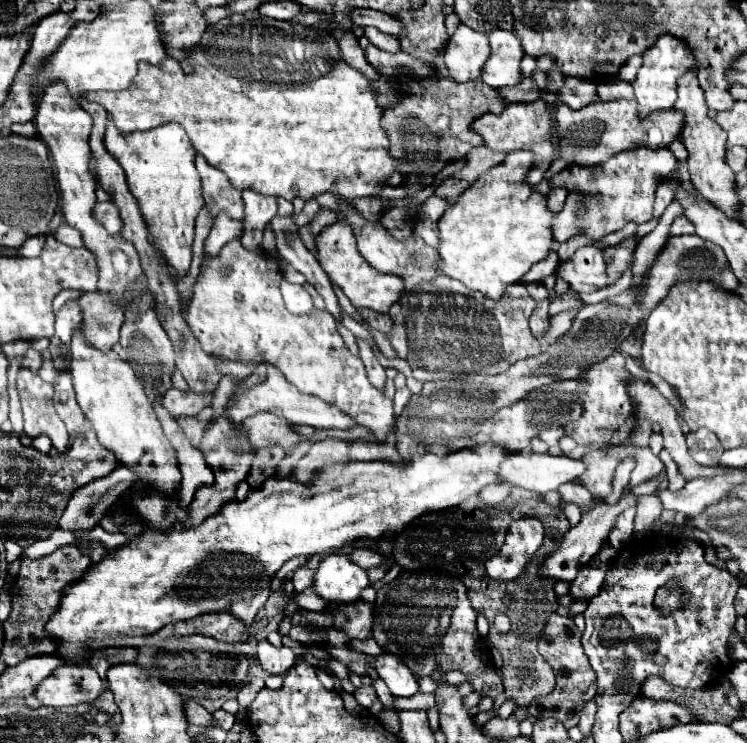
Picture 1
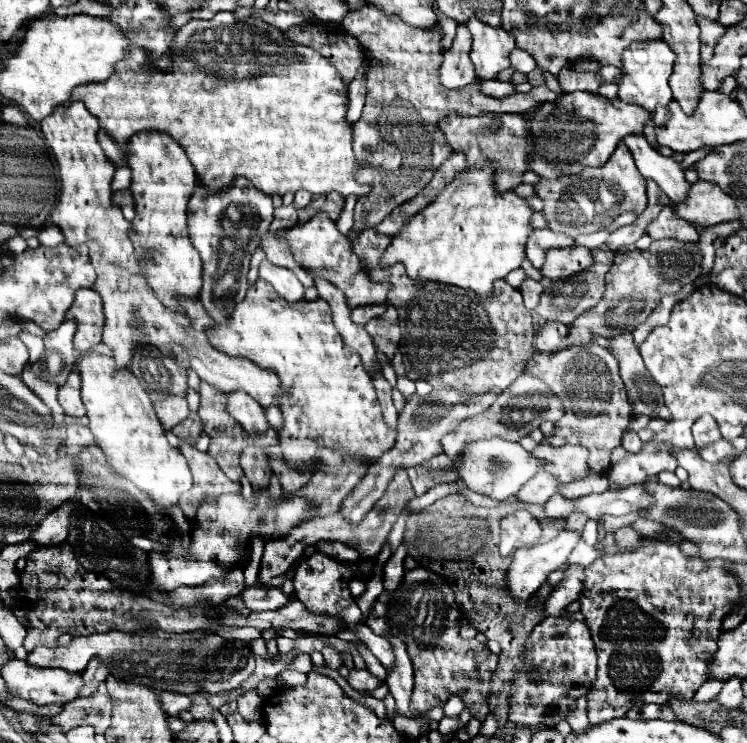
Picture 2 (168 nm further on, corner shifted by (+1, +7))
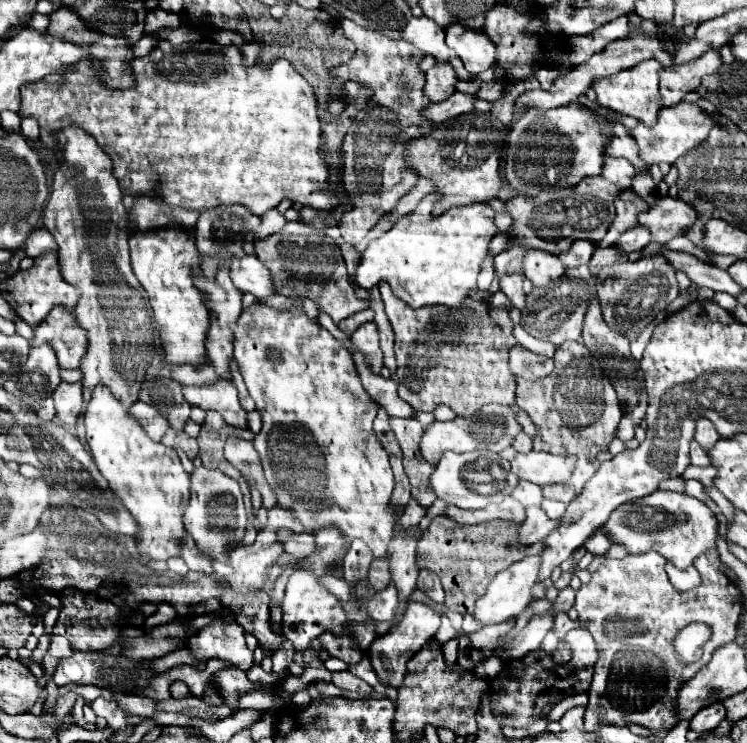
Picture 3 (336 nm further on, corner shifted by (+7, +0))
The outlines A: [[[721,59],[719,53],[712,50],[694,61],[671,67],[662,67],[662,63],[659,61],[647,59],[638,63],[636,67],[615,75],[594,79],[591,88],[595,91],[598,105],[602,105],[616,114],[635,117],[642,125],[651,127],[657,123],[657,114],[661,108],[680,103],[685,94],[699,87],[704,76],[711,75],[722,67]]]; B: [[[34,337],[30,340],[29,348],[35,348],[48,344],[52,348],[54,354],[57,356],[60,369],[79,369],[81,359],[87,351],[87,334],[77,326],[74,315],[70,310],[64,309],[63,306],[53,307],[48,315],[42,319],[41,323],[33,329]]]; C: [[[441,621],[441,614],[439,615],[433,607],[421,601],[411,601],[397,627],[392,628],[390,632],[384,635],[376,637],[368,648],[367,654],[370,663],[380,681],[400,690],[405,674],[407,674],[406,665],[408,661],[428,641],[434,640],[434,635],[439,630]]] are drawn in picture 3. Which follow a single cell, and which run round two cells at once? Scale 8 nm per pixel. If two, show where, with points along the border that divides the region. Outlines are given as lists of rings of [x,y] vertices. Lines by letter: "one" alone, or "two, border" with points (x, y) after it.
A: two, border (662, 67), (658, 74), (658, 91), (662, 107)
B: one
C: one

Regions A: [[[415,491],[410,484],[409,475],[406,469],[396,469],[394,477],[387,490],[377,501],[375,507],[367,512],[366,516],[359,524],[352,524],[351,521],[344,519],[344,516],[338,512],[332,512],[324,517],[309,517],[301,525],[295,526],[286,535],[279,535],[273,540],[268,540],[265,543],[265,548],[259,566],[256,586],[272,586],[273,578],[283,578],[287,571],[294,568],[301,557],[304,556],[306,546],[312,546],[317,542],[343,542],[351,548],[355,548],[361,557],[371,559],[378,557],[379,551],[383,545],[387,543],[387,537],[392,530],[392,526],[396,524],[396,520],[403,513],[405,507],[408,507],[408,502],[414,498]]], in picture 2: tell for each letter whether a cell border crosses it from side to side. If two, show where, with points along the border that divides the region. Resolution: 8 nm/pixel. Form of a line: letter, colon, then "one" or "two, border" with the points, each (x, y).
A: one

